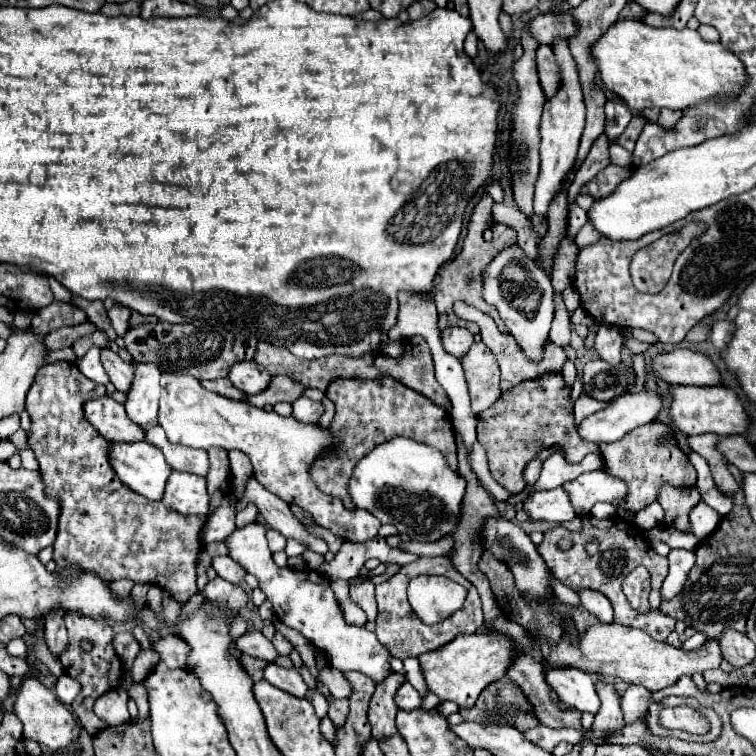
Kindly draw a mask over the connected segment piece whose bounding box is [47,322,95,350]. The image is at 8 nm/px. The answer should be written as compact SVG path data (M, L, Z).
M85 322L85 324L79 324L79 326L69 326L69 328L57 328L57 330L47 334L47 348L59 350L59 348L71 346L77 338L91 334L93 330L95 330L95 326L91 322Z

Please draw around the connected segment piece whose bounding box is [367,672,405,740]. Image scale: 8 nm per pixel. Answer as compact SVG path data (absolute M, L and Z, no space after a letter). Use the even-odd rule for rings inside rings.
M395 672L393 676L389 676L389 680L385 680L385 684L379 684L375 688L375 694L371 698L367 714L369 714L373 738L377 738L377 740L383 740L383 738L397 734L397 726L395 726L397 706L393 702L393 696L403 682L405 682L403 676Z

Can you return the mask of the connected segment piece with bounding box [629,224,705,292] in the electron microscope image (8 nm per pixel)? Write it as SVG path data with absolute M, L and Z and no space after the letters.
M687 224L685 228L665 234L653 244L635 252L631 260L631 278L641 292L661 292L671 276L677 256L689 246L693 236L699 236L705 224Z

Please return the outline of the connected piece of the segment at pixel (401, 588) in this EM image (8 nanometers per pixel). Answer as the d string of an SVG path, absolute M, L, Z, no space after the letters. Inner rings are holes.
M437 556L437 558L419 558L411 564L405 564L401 566L401 570L391 576L389 580L381 582L375 586L375 598L377 598L377 606L379 606L379 614L375 618L375 636L377 640L391 652L391 656L395 658L409 658L409 656L419 656L423 652L429 652L429 650L437 650L441 648L443 644L451 642L453 638L457 636L463 636L463 634L475 634L481 624L483 624L483 612L481 612L481 600L479 600L479 594L477 590L453 568L451 560L449 558L443 558L443 556ZM421 574L441 574L441 576L449 576L453 578L455 582L459 582L461 586L467 588L467 600L465 604L453 614L449 616L447 620L439 622L439 624L423 624L417 614L413 612L409 600L407 600L407 584L411 578L415 576L421 576Z

